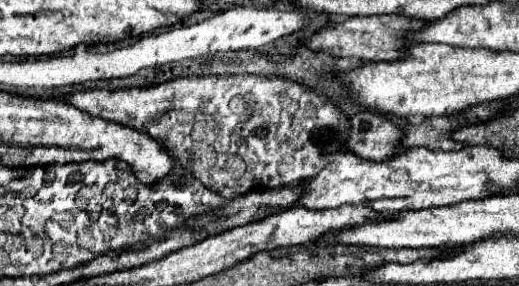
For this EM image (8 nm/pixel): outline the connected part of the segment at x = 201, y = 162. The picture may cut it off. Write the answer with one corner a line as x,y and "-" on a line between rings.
191,76
177,78
151,88
125,88
125,90
77,90
63,96
65,102
79,106
79,110
115,120
119,124
145,130
157,140
169,144
171,152
179,154
183,166
211,190
233,200
249,190
277,188
301,178
309,178
319,170
319,156
323,152
347,150
347,116
335,106
321,98
313,90
305,90
299,84
281,78
259,78
259,76

